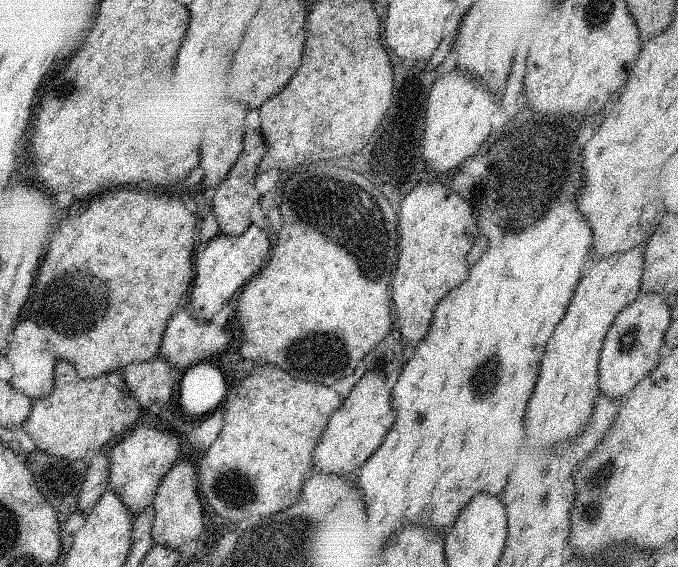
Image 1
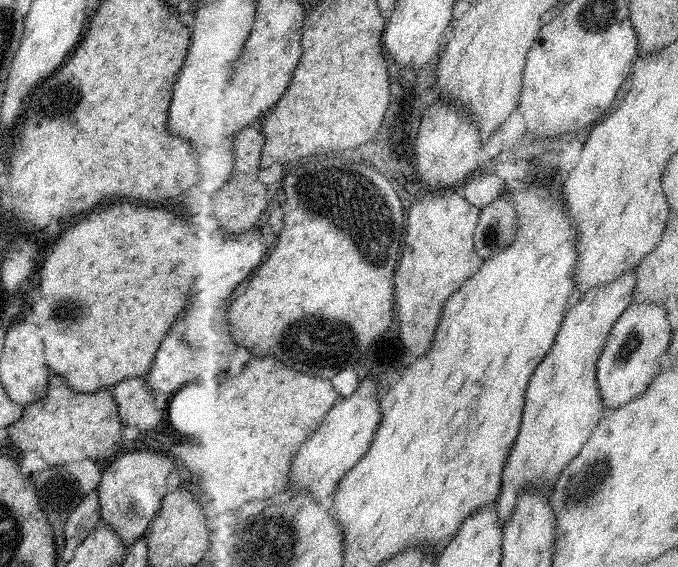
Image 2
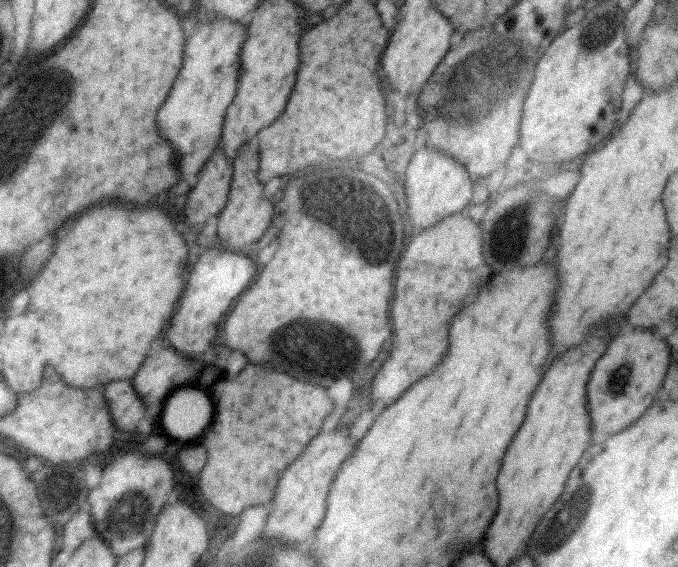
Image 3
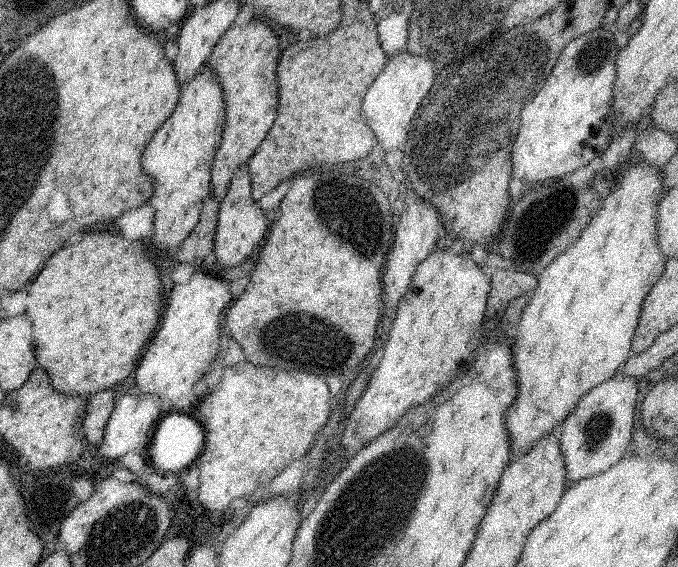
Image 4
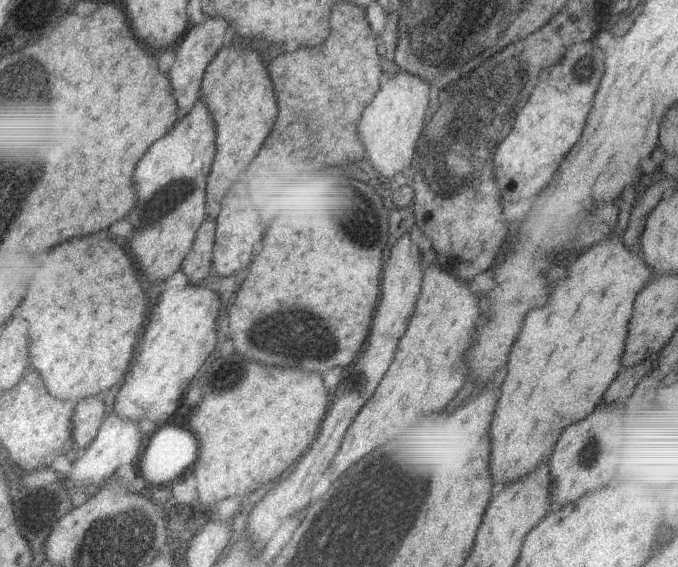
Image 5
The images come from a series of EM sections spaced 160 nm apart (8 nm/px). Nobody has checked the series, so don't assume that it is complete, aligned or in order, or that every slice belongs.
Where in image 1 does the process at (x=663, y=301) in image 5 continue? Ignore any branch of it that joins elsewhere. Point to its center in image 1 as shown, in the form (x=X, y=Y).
(x=674, y=260)

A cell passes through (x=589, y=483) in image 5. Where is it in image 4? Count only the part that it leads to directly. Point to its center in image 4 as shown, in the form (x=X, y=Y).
(x=598, y=434)

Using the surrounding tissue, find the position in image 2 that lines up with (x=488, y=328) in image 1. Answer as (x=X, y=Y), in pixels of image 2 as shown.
(x=488, y=320)

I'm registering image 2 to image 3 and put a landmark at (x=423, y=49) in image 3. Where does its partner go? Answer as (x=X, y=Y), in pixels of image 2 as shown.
(x=423, y=41)

